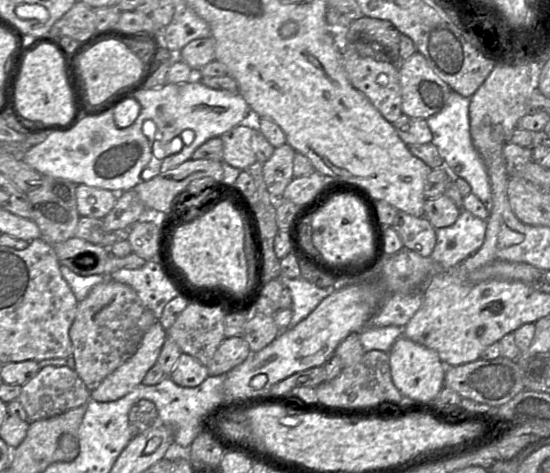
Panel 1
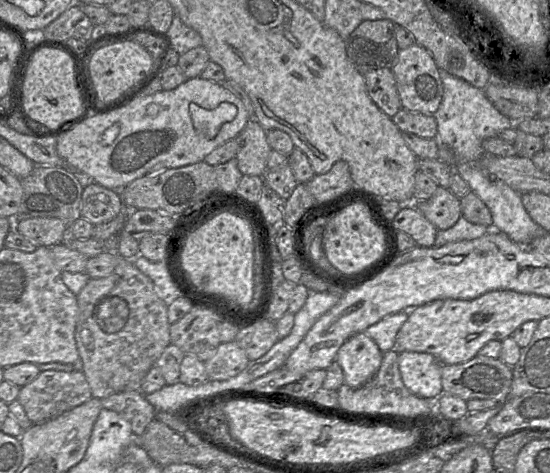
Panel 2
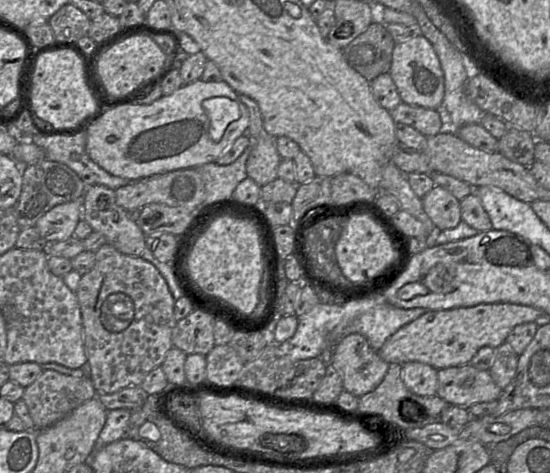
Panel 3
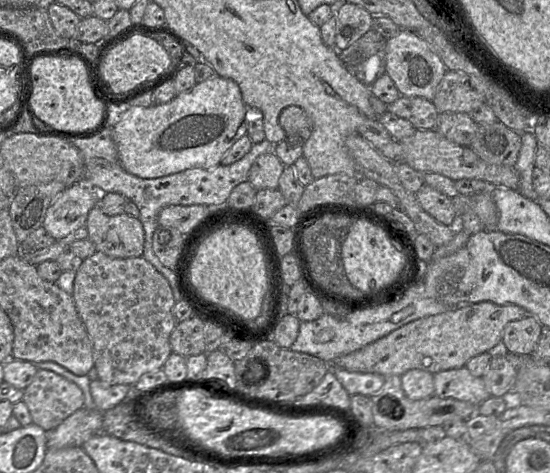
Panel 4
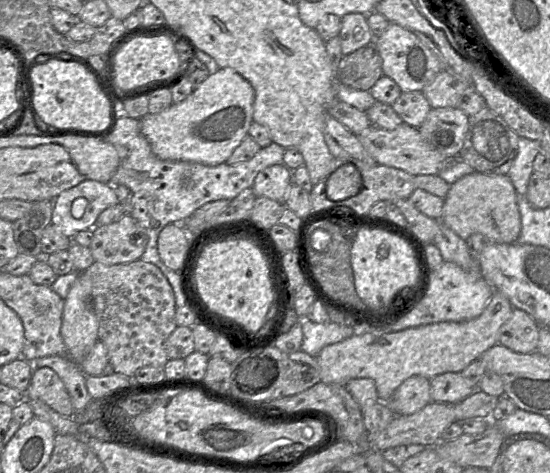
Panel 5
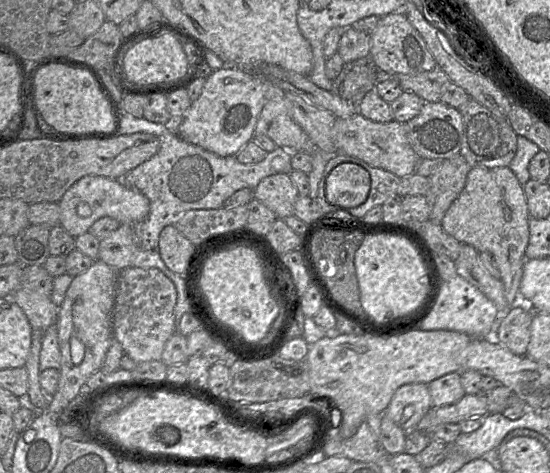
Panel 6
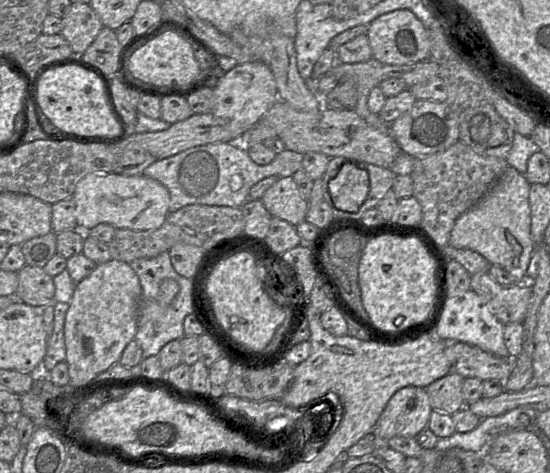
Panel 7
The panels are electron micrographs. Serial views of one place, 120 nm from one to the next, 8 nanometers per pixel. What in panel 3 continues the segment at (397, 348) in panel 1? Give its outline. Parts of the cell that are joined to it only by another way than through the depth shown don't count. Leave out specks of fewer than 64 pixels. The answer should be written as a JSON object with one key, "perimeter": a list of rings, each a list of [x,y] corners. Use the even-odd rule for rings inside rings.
{"perimeter":[[[417,361],[402,364],[402,379],[408,390],[418,396],[437,395],[438,371],[428,364]]]}

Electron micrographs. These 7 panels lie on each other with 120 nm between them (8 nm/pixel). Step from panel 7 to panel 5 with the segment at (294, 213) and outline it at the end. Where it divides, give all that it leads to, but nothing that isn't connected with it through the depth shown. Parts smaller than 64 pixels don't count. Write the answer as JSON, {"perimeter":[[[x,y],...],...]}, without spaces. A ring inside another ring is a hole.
{"perimeter":[[[283,163],[266,167],[255,177],[252,190],[256,197],[285,203],[292,183],[292,171]]]}

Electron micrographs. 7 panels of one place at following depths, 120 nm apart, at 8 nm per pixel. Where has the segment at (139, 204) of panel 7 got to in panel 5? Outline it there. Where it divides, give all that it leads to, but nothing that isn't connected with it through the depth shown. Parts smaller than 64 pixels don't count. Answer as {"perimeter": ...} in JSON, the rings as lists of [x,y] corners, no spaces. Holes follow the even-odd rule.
{"perimeter":[[[85,180],[54,199],[51,224],[73,238],[80,231],[93,229],[98,216],[116,204],[119,199],[113,185]]]}

